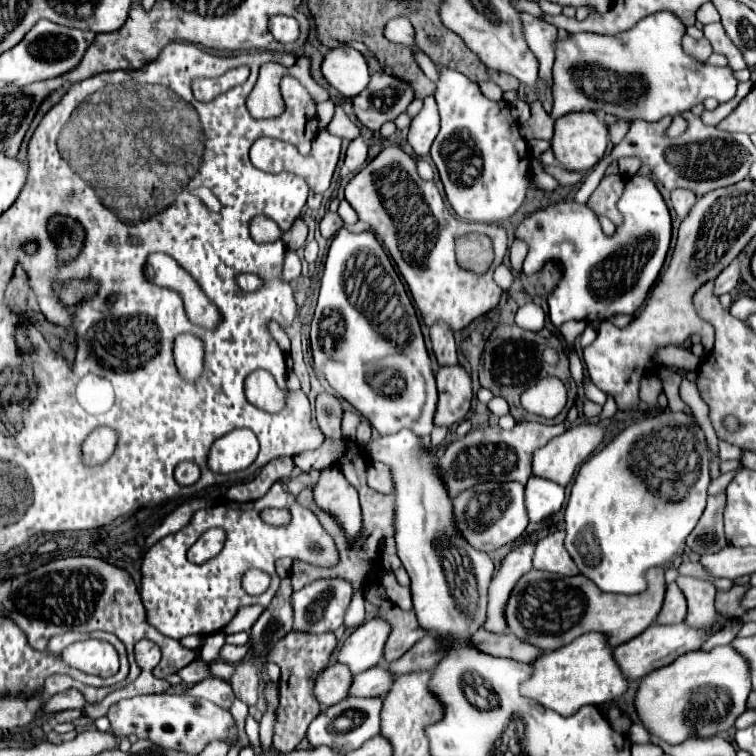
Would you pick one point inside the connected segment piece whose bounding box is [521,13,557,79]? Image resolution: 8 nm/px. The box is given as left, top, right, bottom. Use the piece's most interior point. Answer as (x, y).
(539, 35)

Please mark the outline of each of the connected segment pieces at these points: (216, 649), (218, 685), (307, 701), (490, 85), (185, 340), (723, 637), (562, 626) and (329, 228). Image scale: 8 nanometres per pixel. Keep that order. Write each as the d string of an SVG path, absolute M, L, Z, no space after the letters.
M219 631L219 633L211 633L207 639L205 639L205 645L201 647L199 651L199 657L203 663L213 663L219 659L219 653L221 653L221 647L225 645L225 633Z
M203 679L199 683L195 683L193 687L187 687L183 691L189 697L203 697L215 705L219 705L221 709L229 709L231 703L235 701L235 693L229 685L229 681L221 681L221 679Z
M289 633L265 659L275 661L281 667L281 679L279 679L279 719L275 725L273 735L273 747L287 753L293 751L299 741L305 737L309 723L319 715L319 701L313 693L317 677L329 667L331 655L337 649L337 637L333 633Z
M484 81L479 84L480 91L483 91L483 95L491 101L499 101L503 99L503 91L499 91L499 85L494 82Z
M183 333L175 339L175 347L173 347L173 357L175 357L175 365L179 375L189 381L195 383L205 369L205 345L199 337L191 335L191 333Z
M739 619L727 621L727 625L715 637L711 637L711 641L707 641L707 645L703 645L703 651L709 651L711 647L717 647L717 645L729 645L737 637L739 629L741 629L741 621Z
M663 567L651 569L647 579L647 591L639 595L615 595L599 591L597 585L591 585L591 581L587 581L583 575L563 577L531 569L531 573L527 573L519 585L515 585L515 593L511 593L511 601L507 603L507 621L511 625L511 633L543 651L555 651L569 645L589 631L607 633L611 645L617 647L641 635L649 625L657 623L667 591Z
M325 213L325 217L321 219L321 223L319 223L319 227L321 227L321 235L325 237L325 239L329 239L329 237L333 237L341 227L343 227L343 221L341 221L341 217L337 215L337 213Z

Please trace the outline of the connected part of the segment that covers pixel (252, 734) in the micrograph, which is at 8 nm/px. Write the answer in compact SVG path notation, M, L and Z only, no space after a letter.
M247 715L247 721L245 721L245 733L251 741L253 747L259 747L259 723L253 715Z

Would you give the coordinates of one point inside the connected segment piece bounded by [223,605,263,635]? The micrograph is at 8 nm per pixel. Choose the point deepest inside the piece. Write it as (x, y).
(247, 616)

